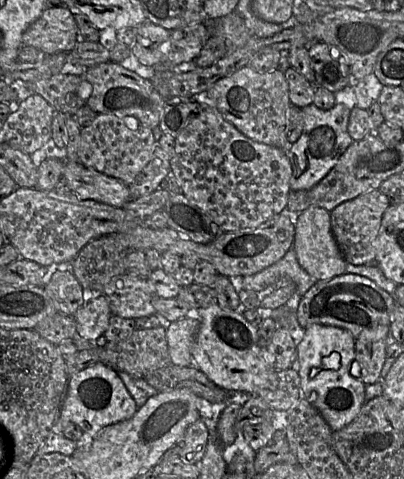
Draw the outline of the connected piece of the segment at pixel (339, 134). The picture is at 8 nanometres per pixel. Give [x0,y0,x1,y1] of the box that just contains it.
[285,103,354,191]

